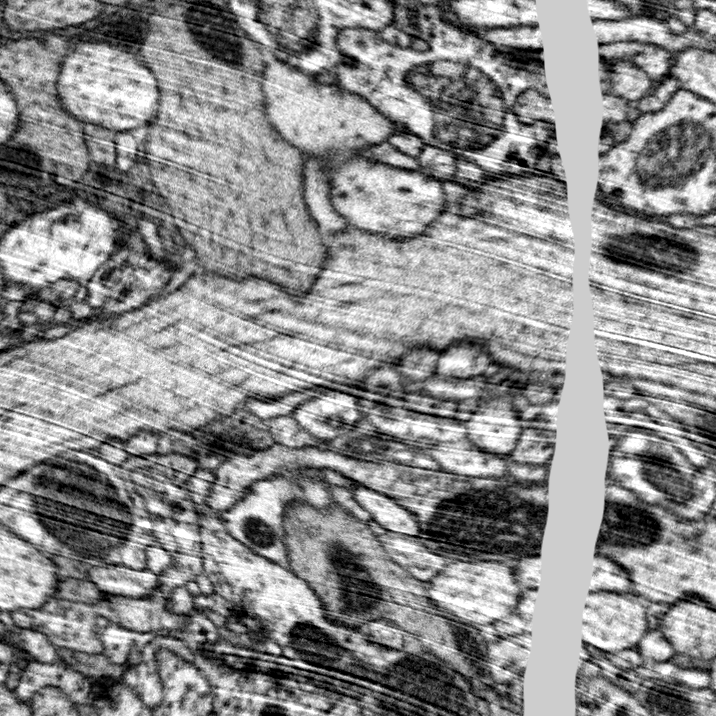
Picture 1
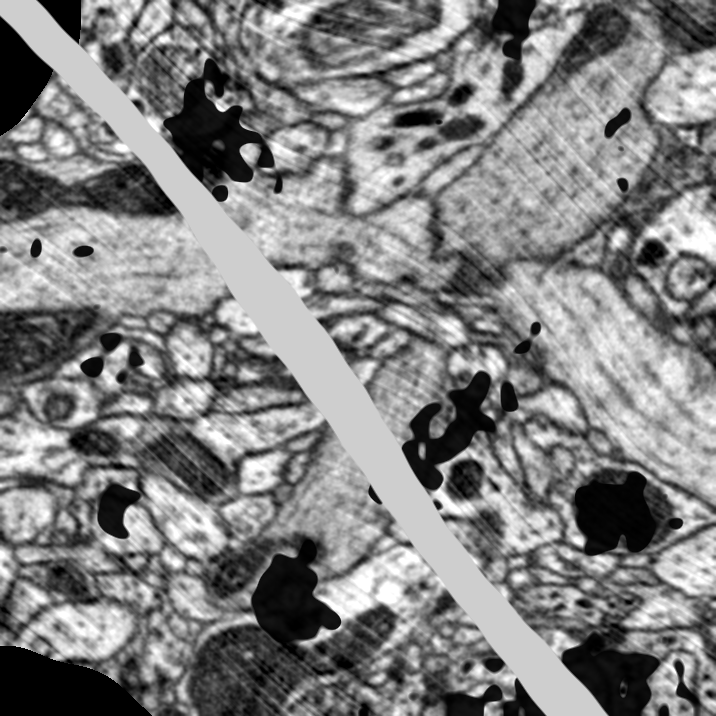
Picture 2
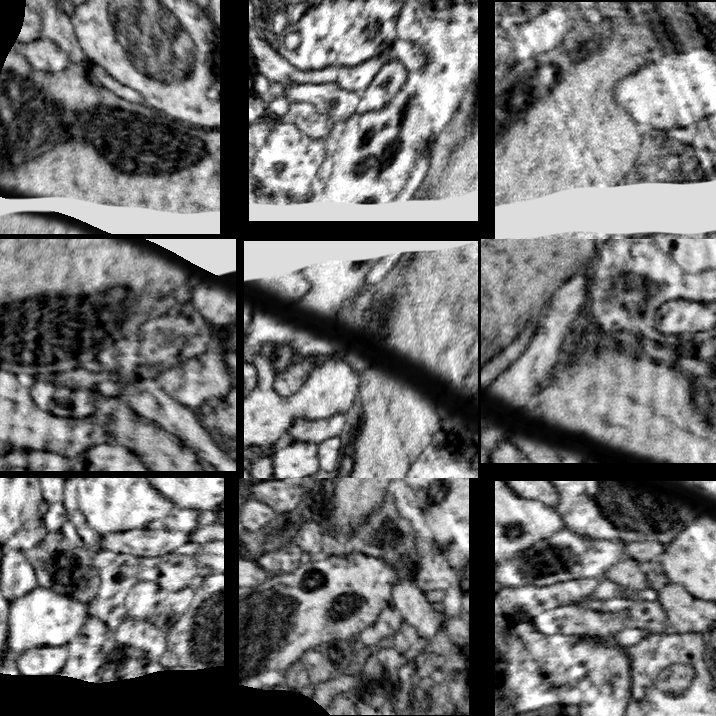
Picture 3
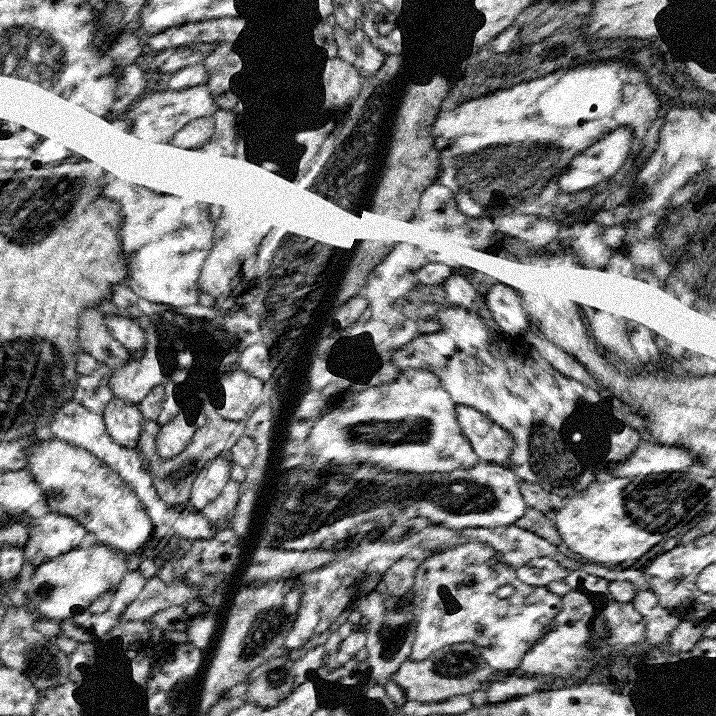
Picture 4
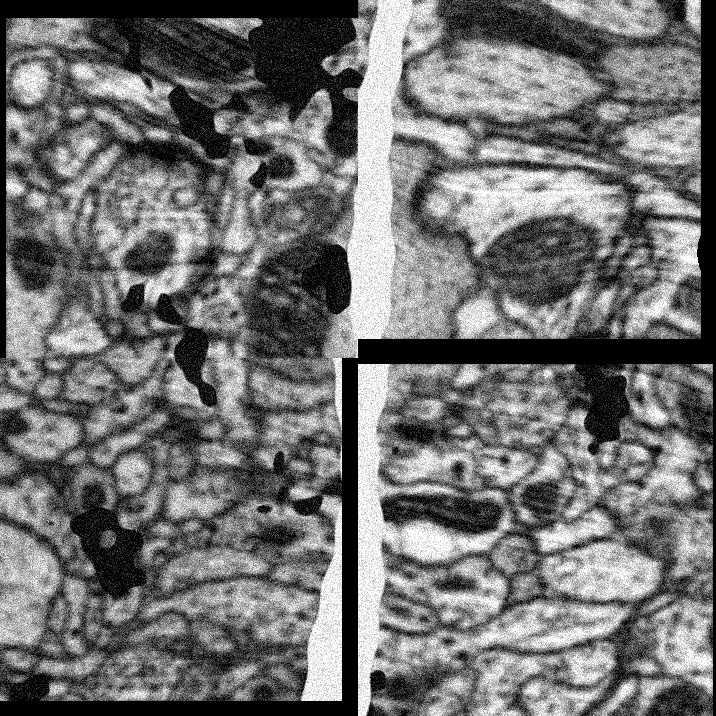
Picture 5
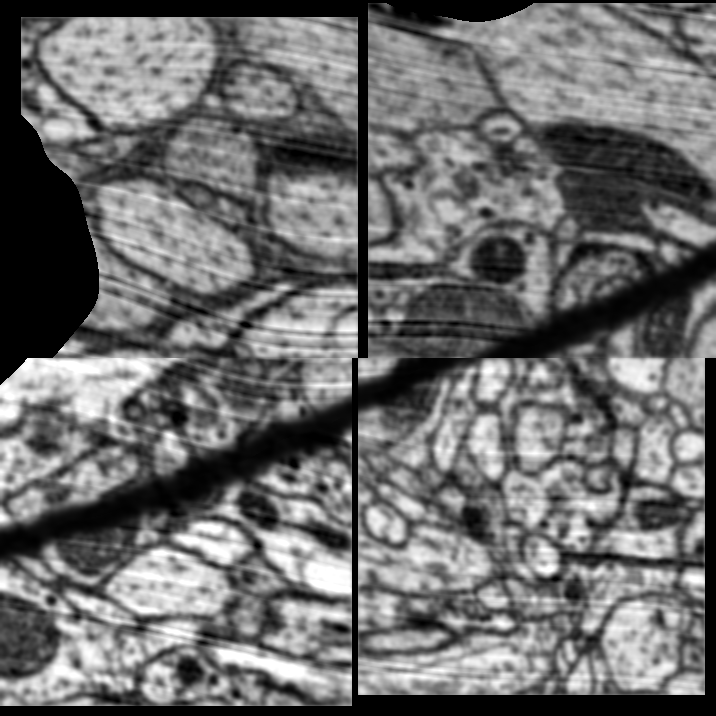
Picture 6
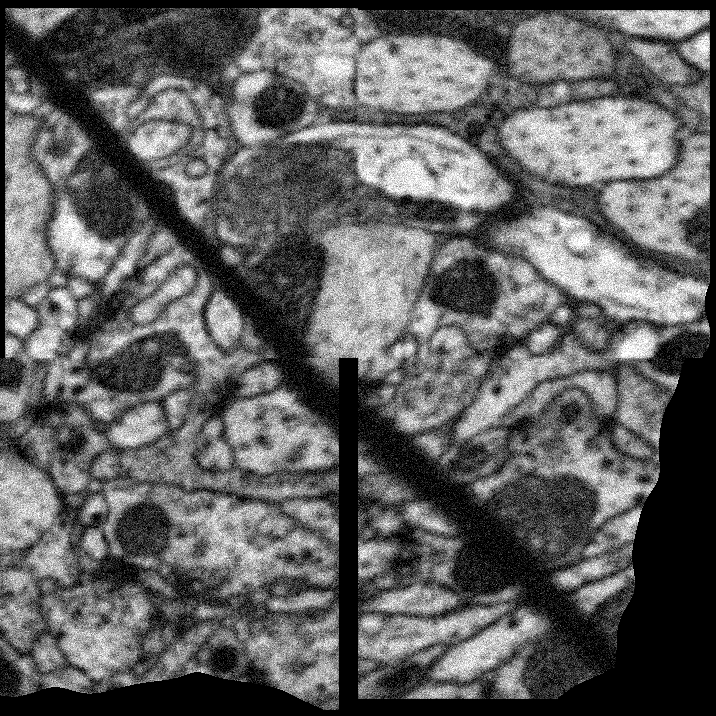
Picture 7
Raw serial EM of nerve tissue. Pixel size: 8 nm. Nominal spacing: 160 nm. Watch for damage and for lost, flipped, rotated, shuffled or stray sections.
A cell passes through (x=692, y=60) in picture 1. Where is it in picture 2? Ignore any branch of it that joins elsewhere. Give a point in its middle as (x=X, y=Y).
(x=155, y=16)

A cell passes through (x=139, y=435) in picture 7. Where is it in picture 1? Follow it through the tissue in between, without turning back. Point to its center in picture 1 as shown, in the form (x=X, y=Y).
(x=388, y=514)

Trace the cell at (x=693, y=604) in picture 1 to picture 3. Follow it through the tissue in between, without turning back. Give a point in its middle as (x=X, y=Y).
(x=0, y=496)

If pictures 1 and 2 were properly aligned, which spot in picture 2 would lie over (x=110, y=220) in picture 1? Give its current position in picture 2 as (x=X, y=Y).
(x=701, y=208)

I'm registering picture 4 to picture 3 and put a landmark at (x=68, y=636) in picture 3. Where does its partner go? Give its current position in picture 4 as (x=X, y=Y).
(x=39, y=713)

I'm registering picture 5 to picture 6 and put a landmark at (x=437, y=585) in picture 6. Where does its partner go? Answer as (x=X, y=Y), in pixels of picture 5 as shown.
(x=255, y=517)

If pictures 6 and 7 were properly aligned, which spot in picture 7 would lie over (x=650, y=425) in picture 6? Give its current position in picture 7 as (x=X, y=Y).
(x=74, y=307)

